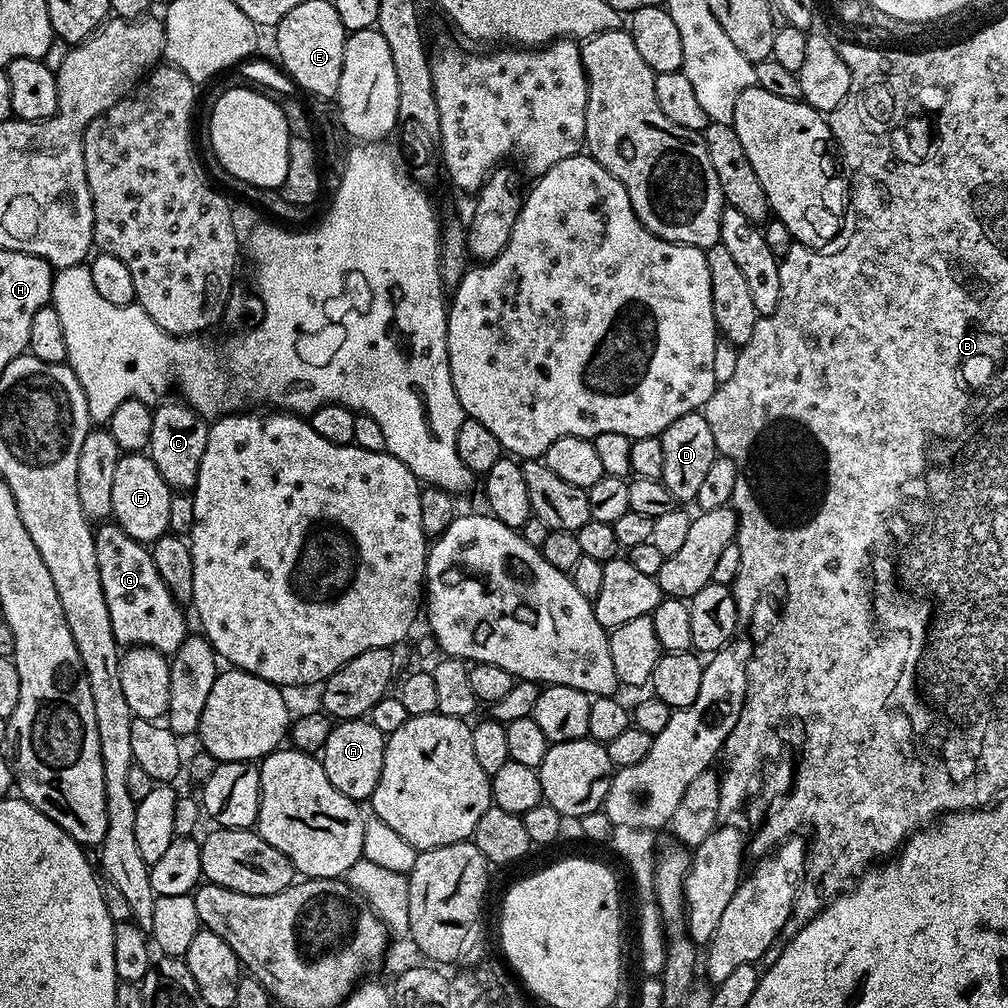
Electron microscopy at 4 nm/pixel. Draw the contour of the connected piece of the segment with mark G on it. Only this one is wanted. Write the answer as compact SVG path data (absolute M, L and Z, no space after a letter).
M115 522L101 523L94 535L102 594L106 594L106 610L110 610L110 626L116 643L153 648L165 654L176 652L190 634L190 628L184 621L185 609L172 597L166 582L162 582L162 574L154 567L151 551L130 538Z

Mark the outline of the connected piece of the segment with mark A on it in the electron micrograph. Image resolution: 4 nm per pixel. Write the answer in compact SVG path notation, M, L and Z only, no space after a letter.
M367 718L333 723L318 759L326 770L326 778L330 778L334 785L334 790L357 802L371 801L378 786L378 778L382 778L385 743L386 734Z

